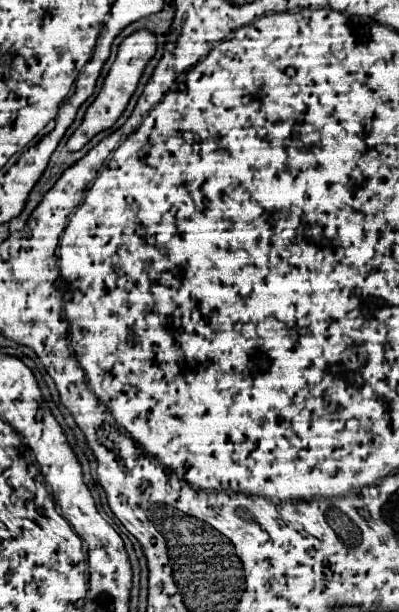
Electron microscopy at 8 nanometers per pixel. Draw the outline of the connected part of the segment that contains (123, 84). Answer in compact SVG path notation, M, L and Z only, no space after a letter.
M145 29L131 33L129 37L125 37L125 39L121 41L119 51L117 51L117 59L115 59L115 63L111 65L111 69L109 69L109 73L107 73L107 77L105 77L105 81L103 81L103 87L101 87L99 95L97 95L95 101L87 107L81 125L75 129L75 133L73 133L73 135L69 137L69 141L67 141L69 151L79 151L93 135L97 135L97 133L109 129L109 127L119 119L119 115L125 111L127 101L131 99L131 95L133 95L133 91L135 91L137 83L139 83L139 77L141 77L141 73L143 73L147 61L155 55L155 49L157 49L157 45L155 45L155 35L151 35L151 31L145 31Z

